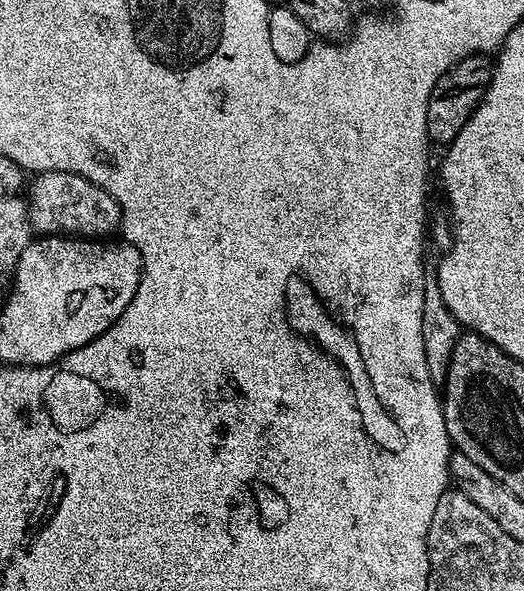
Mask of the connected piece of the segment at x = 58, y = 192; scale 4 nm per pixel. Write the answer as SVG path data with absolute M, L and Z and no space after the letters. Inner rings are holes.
M45 171L37 173L28 190L27 215L31 227L43 235L79 236L82 238L102 238L121 227L122 211L119 204L102 187L96 187L91 180L68 171Z

